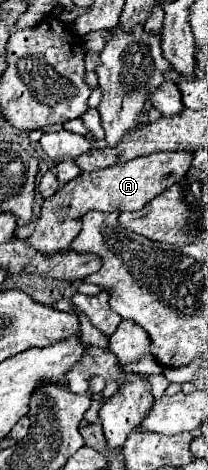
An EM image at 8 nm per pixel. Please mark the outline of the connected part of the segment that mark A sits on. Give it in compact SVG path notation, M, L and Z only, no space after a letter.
M158 151L154 155L144 155L126 163L118 163L108 169L100 169L94 173L82 173L76 179L62 185L58 195L44 199L42 215L36 221L36 229L28 243L36 247L40 253L50 255L70 247L72 239L81 229L84 213L96 211L138 211L146 203L150 203L156 195L160 195L166 187L174 185L184 177L190 169L192 153L190 151Z

